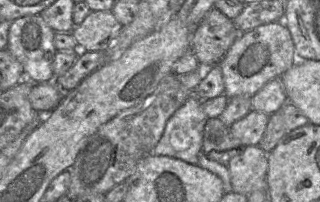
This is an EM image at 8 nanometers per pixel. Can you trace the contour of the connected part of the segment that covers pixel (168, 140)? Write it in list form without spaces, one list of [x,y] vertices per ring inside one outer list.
[[[191,94],[167,121],[164,132],[151,153],[198,164],[199,154],[203,149],[204,127],[208,119],[201,104],[202,100]]]

